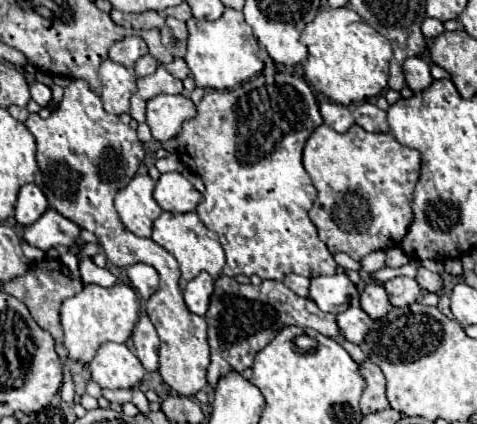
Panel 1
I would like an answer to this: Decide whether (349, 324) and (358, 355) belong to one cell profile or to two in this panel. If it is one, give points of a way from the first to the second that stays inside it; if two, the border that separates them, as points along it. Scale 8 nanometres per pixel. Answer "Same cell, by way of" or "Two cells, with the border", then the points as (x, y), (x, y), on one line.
Two cells, with the border (341, 338), (348, 340), (348, 342), (352, 342), (352, 344), (362, 346)

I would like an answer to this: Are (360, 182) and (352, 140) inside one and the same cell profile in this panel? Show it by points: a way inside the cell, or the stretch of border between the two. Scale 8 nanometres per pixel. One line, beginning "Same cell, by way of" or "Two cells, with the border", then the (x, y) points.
Same cell, by way of (350, 161)

